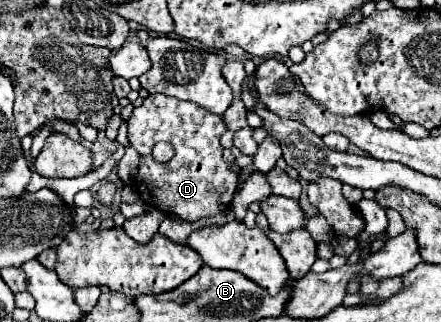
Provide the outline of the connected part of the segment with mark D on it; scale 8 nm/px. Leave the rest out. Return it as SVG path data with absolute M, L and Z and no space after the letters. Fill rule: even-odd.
M161 93L149 95L141 107L133 109L127 123L129 143L141 155L139 173L135 177L141 201L185 221L197 221L227 211L237 189L237 173L223 161L219 137L225 131L227 125L223 115L209 113L195 103L179 101ZM159 141L167 141L175 147L175 157L165 165L151 159L151 149Z

